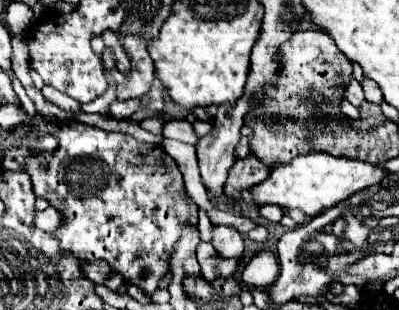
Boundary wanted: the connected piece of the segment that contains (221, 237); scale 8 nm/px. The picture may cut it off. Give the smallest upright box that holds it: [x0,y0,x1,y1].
[212,226,244,258]

